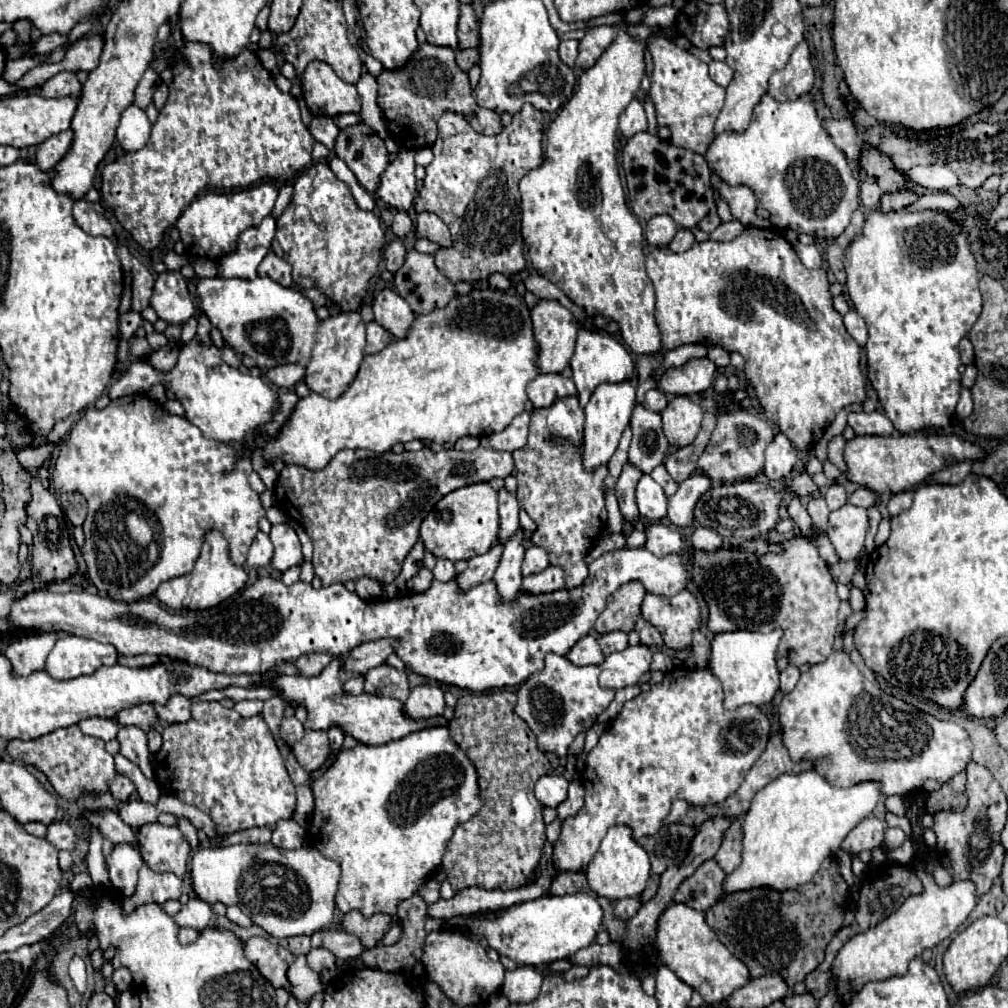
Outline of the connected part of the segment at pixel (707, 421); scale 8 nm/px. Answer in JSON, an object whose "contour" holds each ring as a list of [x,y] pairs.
{"contour":[[[705,413],[703,417],[703,427],[699,431],[699,435],[695,437],[695,441],[683,449],[677,449],[673,451],[667,459],[665,459],[665,467],[669,471],[669,475],[681,483],[685,481],[693,469],[697,467],[697,459],[703,455],[703,449],[707,447],[709,439],[711,439],[711,433],[715,429],[715,421],[717,421],[717,415],[715,413]]]}

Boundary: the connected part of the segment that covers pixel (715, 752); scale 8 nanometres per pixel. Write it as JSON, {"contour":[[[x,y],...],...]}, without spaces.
{"contour":[[[677,667],[669,673],[665,673],[665,677],[659,681],[659,683],[653,683],[647,691],[641,691],[635,699],[627,701],[621,709],[621,713],[615,717],[615,721],[609,725],[609,729],[599,737],[599,743],[589,751],[587,755],[587,761],[585,761],[585,769],[581,773],[581,785],[585,787],[585,805],[581,807],[581,811],[573,817],[567,817],[563,821],[563,827],[561,827],[561,835],[559,839],[555,841],[553,845],[552,861],[555,863],[555,867],[561,871],[561,873],[575,873],[575,871],[585,871],[589,861],[593,859],[593,855],[597,853],[599,849],[599,843],[601,839],[605,837],[607,829],[609,827],[615,827],[615,825],[627,825],[631,827],[631,831],[635,833],[635,839],[641,839],[641,837],[647,837],[647,835],[655,835],[663,823],[663,819],[667,817],[669,809],[671,809],[671,803],[675,799],[685,799],[689,805],[717,805],[719,801],[725,801],[737,787],[739,783],[745,779],[745,775],[749,773],[751,765],[757,761],[757,757],[763,753],[765,745],[767,745],[767,739],[769,739],[769,719],[765,713],[761,713],[761,709],[757,705],[741,705],[739,709],[735,711],[727,711],[723,707],[723,687],[721,687],[721,681],[707,669],[687,669],[687,667]]]}

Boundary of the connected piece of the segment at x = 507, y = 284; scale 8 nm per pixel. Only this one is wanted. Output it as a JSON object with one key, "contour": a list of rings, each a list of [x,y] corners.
{"contour":[[[493,273],[493,275],[489,277],[489,285],[491,285],[493,289],[499,289],[499,291],[511,289],[511,281],[509,281],[505,275],[501,275],[501,273]]]}

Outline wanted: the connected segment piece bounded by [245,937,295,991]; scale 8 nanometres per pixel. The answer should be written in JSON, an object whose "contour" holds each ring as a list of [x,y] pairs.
{"contour":[[[251,937],[245,943],[245,957],[261,971],[267,981],[271,981],[273,987],[285,987],[291,991],[287,981],[287,967],[295,959],[291,951],[271,943],[265,937]]]}

